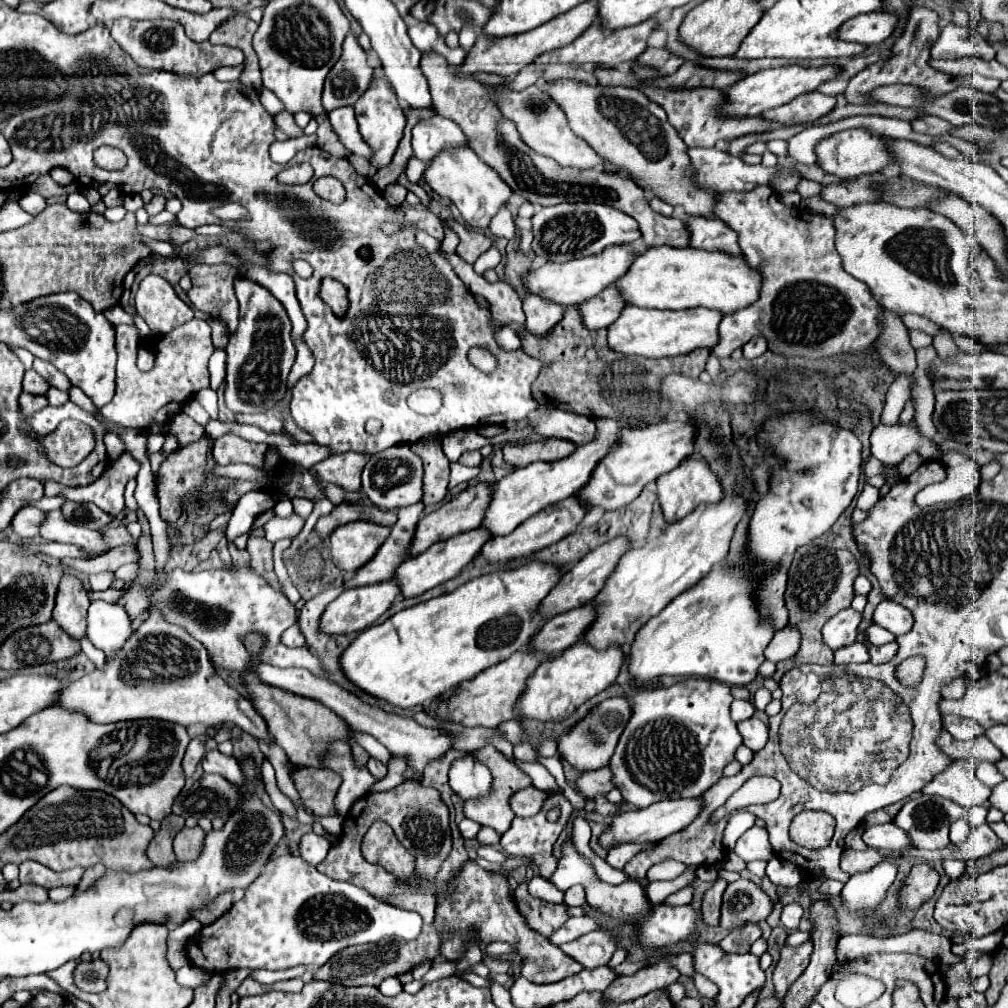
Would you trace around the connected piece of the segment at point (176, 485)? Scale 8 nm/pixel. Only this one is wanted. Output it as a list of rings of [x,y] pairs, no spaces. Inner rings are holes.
[[[208,438],[172,452],[160,466],[160,516],[166,522],[176,522],[184,508],[184,496],[204,480],[208,456]]]

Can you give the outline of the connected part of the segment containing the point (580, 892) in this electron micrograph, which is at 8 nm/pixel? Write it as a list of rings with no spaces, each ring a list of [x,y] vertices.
[[[580,884],[572,886],[565,892],[564,902],[569,906],[579,907],[586,904],[584,887]]]

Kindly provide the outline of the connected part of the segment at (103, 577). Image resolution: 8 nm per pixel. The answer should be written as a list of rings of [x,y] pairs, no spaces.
[[[102,572],[102,574],[90,576],[92,590],[108,590],[108,588],[114,586],[114,582],[116,582],[116,574],[114,572]]]

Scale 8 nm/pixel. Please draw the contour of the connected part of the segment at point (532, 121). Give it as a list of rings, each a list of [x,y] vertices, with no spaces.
[[[498,86],[498,88],[492,88],[492,100],[496,102],[496,106],[504,114],[504,118],[508,118],[516,124],[516,130],[520,132],[522,140],[534,152],[556,160],[560,166],[594,168],[602,162],[602,158],[588,146],[588,142],[584,142],[580,136],[572,134],[564,112],[538,86],[528,86],[522,92],[512,92],[512,102],[510,102],[510,90],[506,90],[506,88],[500,90],[500,86]]]

